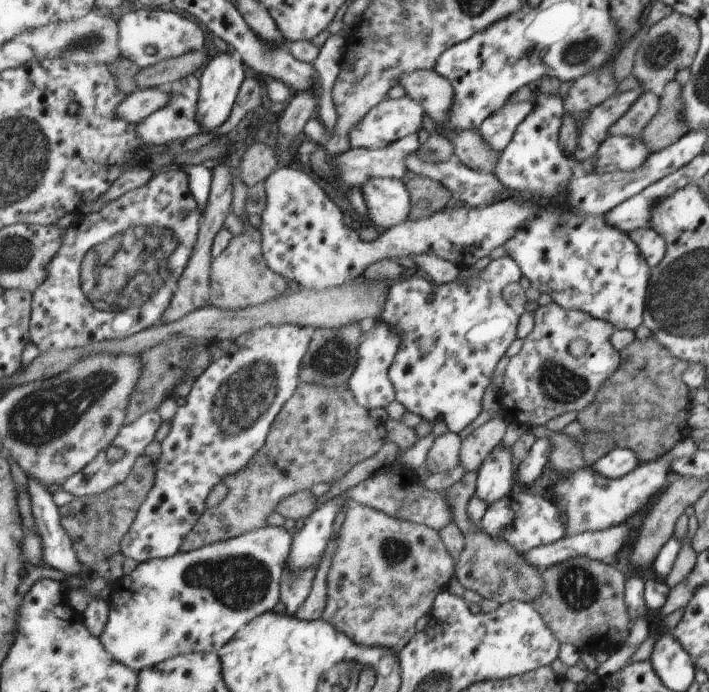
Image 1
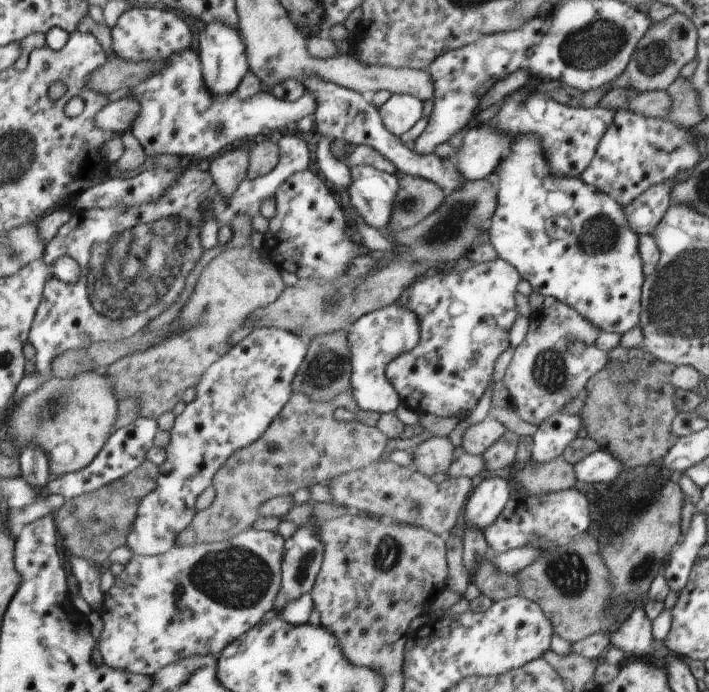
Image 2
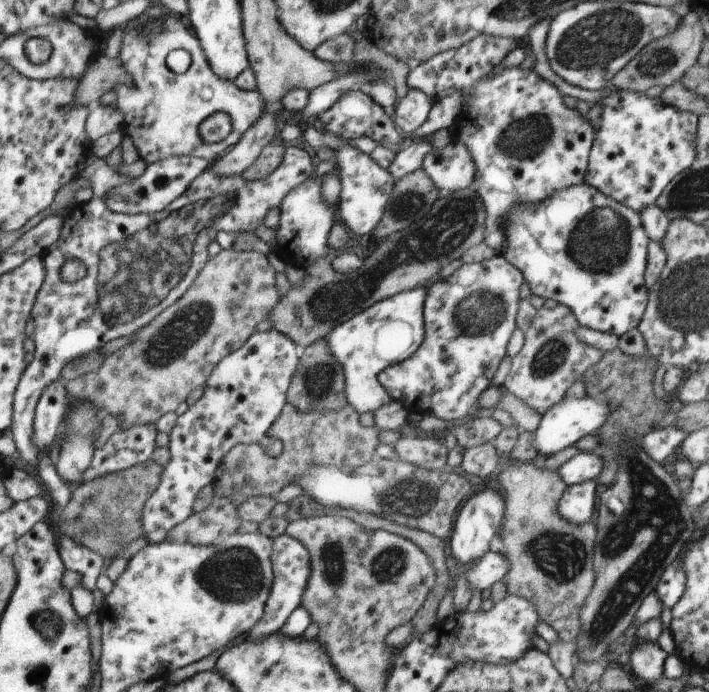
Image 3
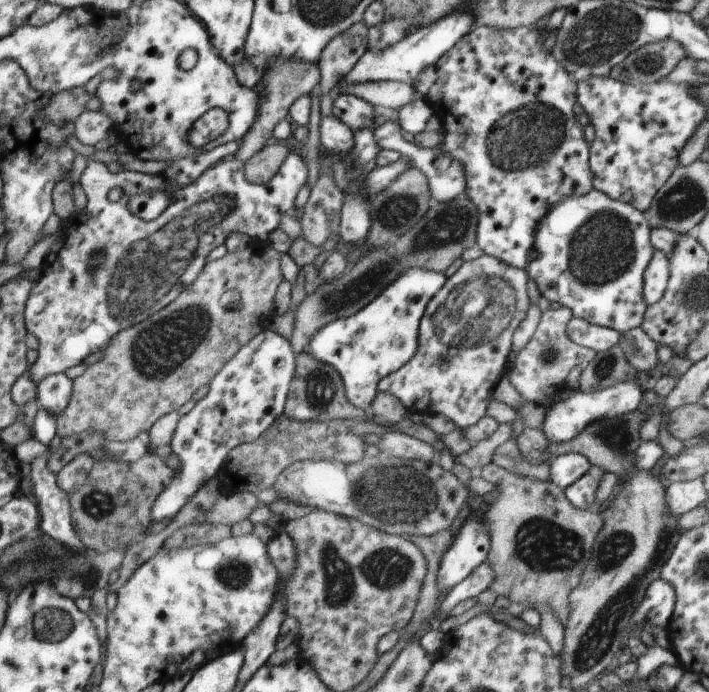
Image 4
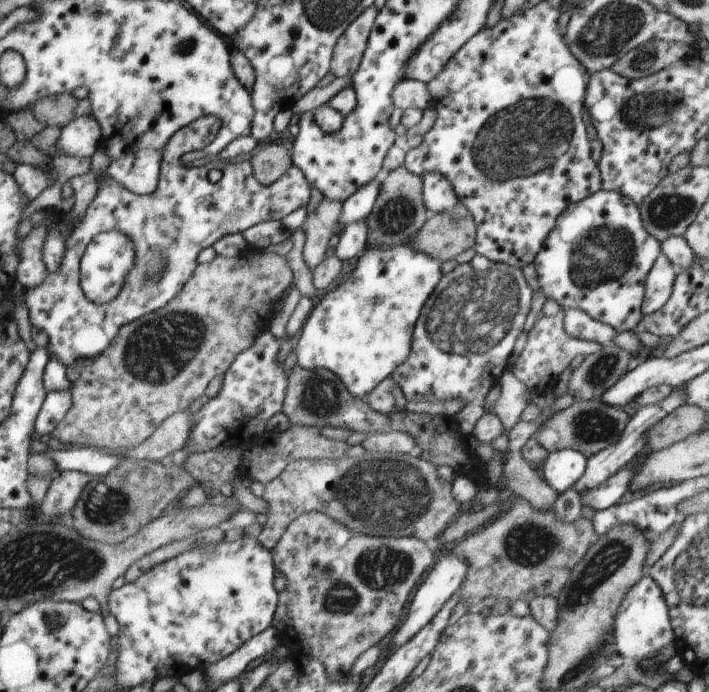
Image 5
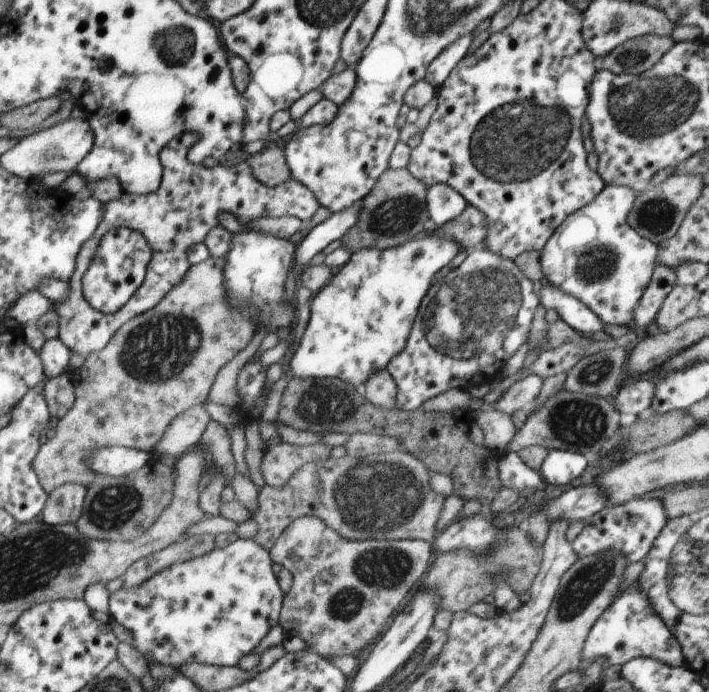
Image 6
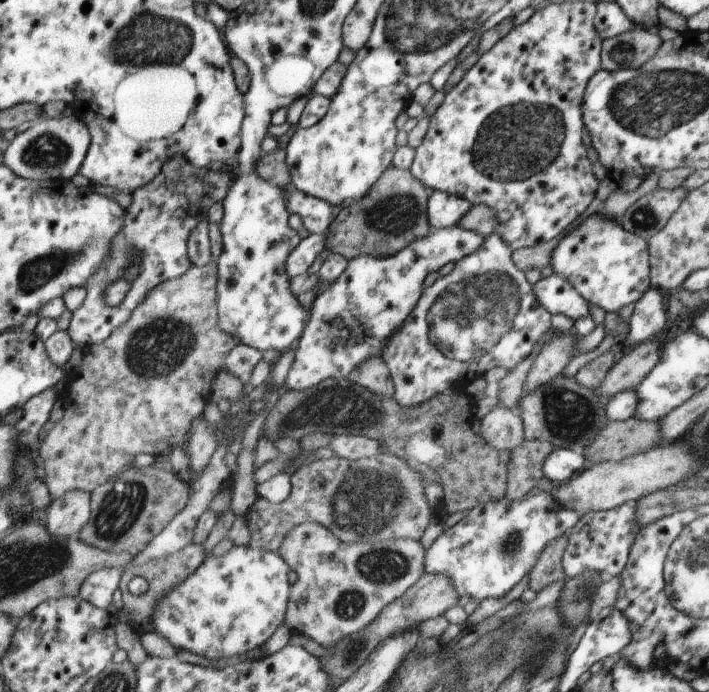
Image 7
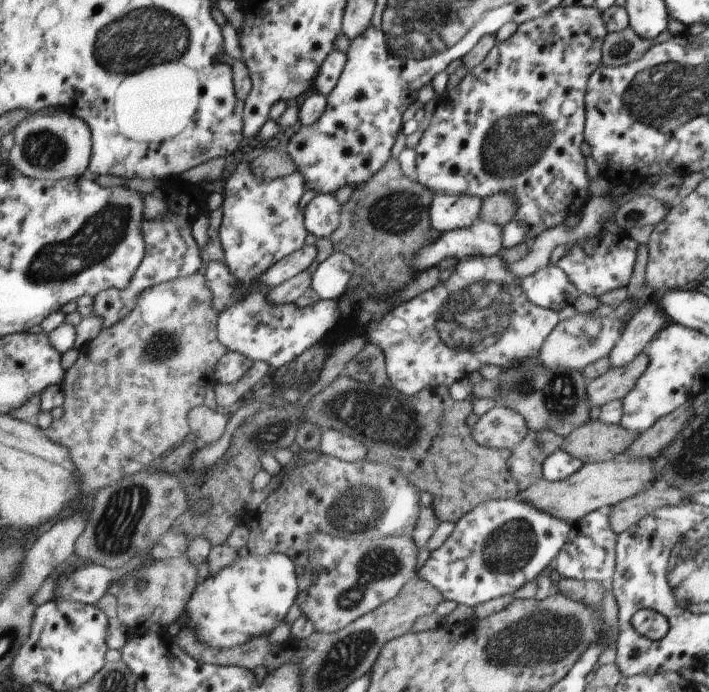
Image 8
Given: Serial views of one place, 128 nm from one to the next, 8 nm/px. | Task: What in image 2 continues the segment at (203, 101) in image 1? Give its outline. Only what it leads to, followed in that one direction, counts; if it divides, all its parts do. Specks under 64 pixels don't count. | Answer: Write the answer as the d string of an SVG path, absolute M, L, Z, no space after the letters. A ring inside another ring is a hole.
M214 23L207 25L200 34L200 52L203 56L203 71L210 92L217 97L229 97L239 91L240 85L252 71L247 42L230 25Z

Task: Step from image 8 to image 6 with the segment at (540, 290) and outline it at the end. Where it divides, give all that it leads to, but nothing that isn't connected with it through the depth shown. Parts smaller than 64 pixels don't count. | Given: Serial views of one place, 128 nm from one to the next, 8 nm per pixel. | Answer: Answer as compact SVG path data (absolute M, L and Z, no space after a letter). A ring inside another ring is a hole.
M546 282L540 294L541 305L546 309L554 308L559 313L559 318L581 335L603 330L600 317L596 316L590 307L580 302L580 299L567 295L555 285Z

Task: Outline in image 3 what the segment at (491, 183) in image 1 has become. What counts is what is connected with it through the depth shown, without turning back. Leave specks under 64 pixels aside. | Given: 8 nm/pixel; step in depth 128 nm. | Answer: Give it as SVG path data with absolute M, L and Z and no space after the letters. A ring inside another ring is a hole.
M350 91L336 99L328 114L319 116L326 132L334 136L344 137L346 140L371 138L393 153L400 152L402 134L394 127L394 121L389 111L384 110L367 92Z

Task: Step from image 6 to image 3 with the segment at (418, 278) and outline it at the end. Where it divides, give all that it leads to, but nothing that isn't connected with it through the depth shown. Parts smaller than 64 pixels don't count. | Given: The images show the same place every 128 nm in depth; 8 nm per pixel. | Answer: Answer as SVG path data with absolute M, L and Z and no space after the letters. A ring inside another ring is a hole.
M418 287L381 300L348 319L345 323L339 324L326 338L331 342L333 355L340 360L345 370L347 402L361 413L374 412L381 406L396 401L393 400L388 388L382 383L381 375L386 368L393 364L402 363L404 359L409 359L422 344L425 335L423 306L426 293L427 287Z

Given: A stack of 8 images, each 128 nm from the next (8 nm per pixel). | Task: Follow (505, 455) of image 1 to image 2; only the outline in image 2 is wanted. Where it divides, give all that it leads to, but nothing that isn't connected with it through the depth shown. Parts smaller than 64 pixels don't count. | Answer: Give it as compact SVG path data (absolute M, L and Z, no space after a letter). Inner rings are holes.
M500 476L479 479L471 498L468 499L462 530L474 525L483 532L499 515L513 494L512 482Z

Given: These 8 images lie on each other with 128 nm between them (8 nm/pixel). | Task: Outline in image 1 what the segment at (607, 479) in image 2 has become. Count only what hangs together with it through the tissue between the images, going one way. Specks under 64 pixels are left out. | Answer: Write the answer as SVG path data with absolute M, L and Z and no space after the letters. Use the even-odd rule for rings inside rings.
M615 446L610 453L590 466L602 476L617 479L634 471L640 464L634 451Z

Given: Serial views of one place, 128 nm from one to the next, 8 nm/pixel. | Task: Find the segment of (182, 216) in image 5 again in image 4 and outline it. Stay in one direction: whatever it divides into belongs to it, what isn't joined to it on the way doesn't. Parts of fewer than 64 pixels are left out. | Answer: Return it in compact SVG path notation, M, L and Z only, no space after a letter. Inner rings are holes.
M212 109L194 126L190 133L190 144L196 148L215 142L231 128L231 114L226 109ZM292 151L279 173L268 184L253 183L247 177L246 165L238 158L222 161L209 168L196 182L181 190L169 210L160 218L149 221L130 210L131 198L144 191L165 187L164 174L145 174L130 170L112 172L110 166L100 161L88 163L81 184L88 193L89 203L71 225L65 226L61 239L56 239L53 251L42 266L42 277L36 282L35 292L28 303L28 328L40 338L39 358L32 365L33 379L40 385L50 375L66 373L98 350L106 351L115 336L124 329L134 328L152 315L174 303L203 274L210 263L211 252L226 245L231 234L249 234L252 238L268 240L270 233L280 228L280 218L296 208L302 188L308 184L310 168L304 157ZM121 188L124 196L114 202L110 192ZM105 252L105 259L93 268L92 260Z

